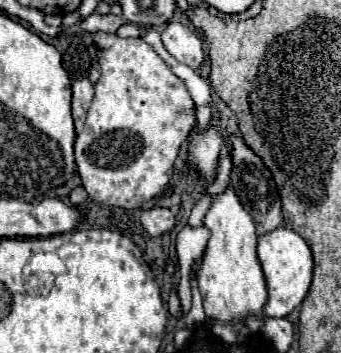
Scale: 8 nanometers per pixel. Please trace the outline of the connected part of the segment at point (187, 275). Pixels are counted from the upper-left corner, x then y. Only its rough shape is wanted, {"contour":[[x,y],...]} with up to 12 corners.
{"contour":[[187,224],[177,234],[177,294],[191,308],[191,266],[201,264],[211,232]]}

